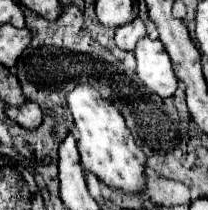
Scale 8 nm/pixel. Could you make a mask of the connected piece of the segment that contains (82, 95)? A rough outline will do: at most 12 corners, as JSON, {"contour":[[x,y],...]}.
{"contour":[[90,85],[66,101],[84,173],[146,189],[146,155],[120,111]]}

